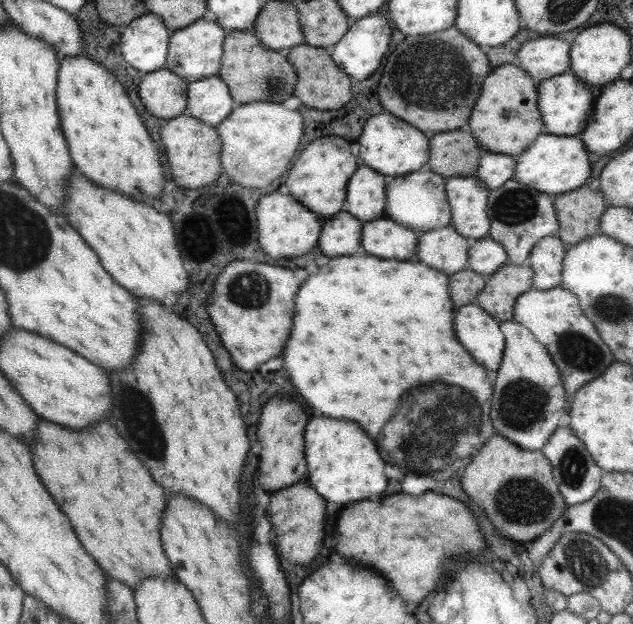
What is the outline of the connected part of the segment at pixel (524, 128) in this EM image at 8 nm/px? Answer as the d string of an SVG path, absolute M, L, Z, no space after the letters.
M503 64L492 68L492 71L485 76L485 81L481 85L481 95L475 101L473 109L469 114L469 129L466 129L477 146L483 151L505 156L519 156L533 141L543 133L543 124L541 121L540 111L538 110L536 101L535 83L519 66L511 64Z

